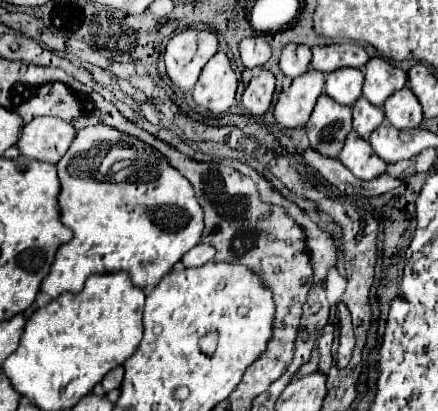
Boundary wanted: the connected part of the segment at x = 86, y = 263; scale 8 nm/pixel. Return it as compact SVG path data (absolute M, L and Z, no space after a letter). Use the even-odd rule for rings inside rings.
M92 125L78 131L74 143L70 145L68 153L60 159L58 163L58 177L62 183L62 191L60 191L60 207L62 207L62 223L68 225L74 231L74 237L70 243L62 245L56 253L56 261L52 265L50 275L44 279L42 283L42 293L50 295L52 299L56 299L58 295L70 291L70 293L80 293L84 289L84 283L90 275L94 273L116 273L116 271L128 271L132 277L132 283L140 289L144 287L154 287L156 283L160 283L160 279L172 271L172 267L182 259L184 253L188 253L202 237L202 229L204 229L204 211L200 207L200 203L196 201L192 183L178 173L178 169L174 169L168 159L148 147L146 143L122 135L118 129L112 129L108 125ZM112 147L132 147L136 149L138 157L136 159L138 167L132 167L132 175L122 183L116 181L110 171L108 173L98 173L96 169L100 167L102 159L106 157L106 153Z

